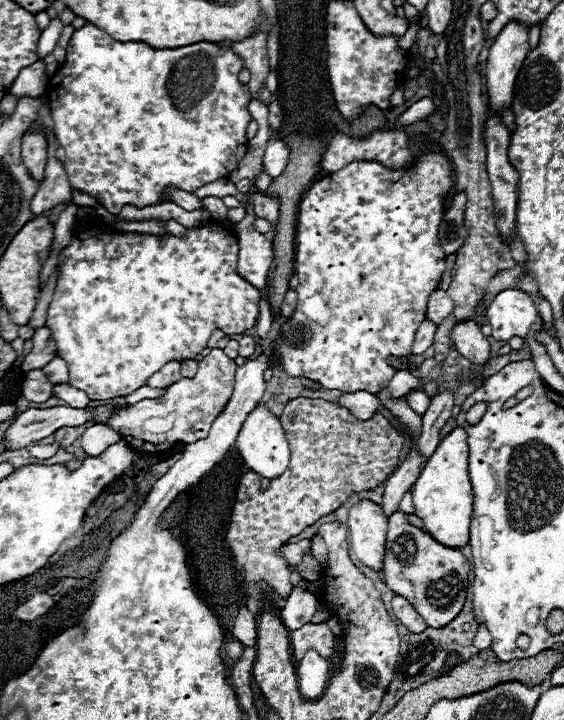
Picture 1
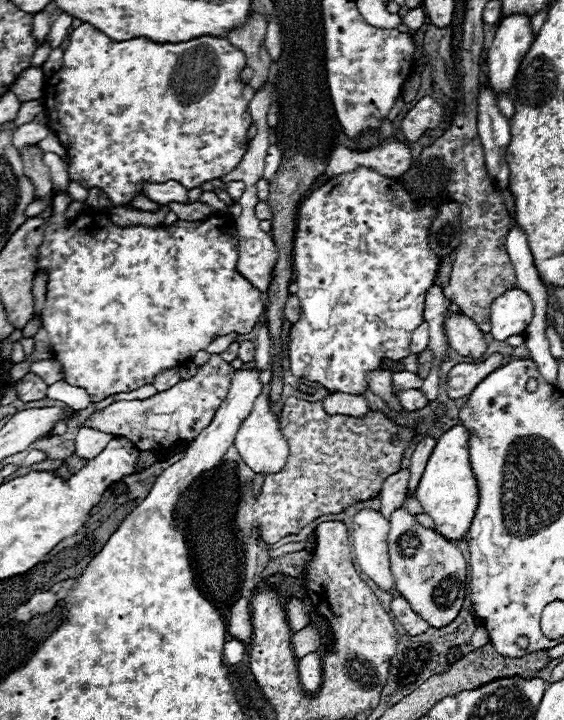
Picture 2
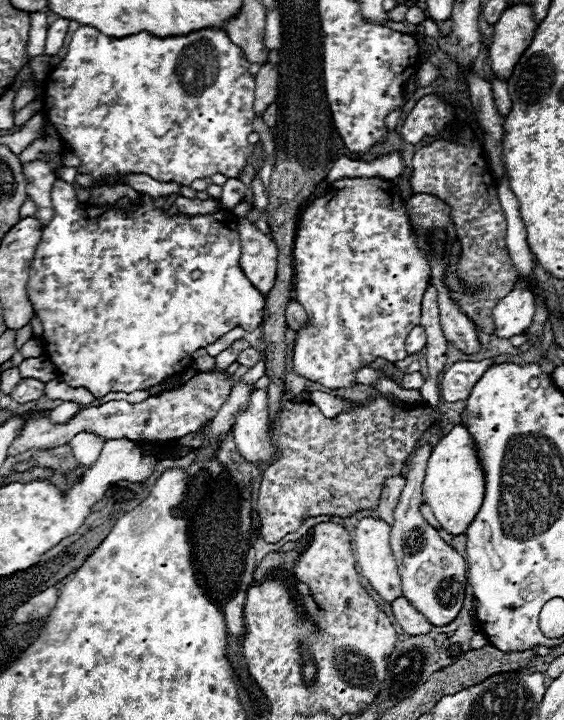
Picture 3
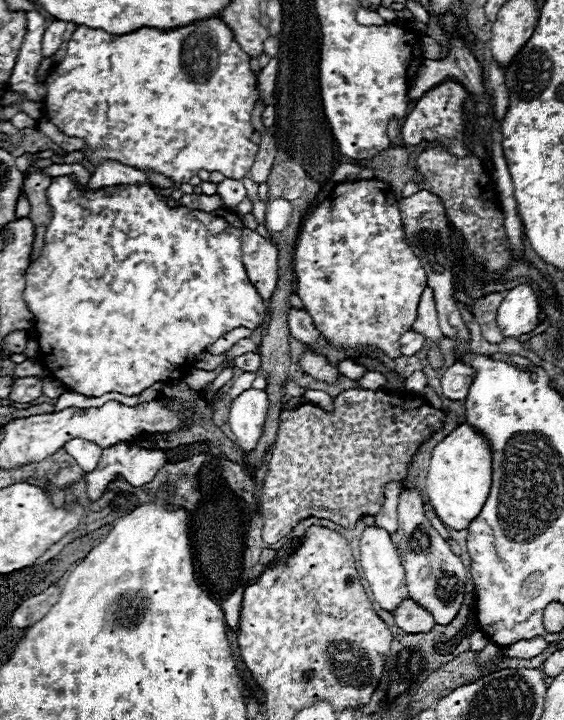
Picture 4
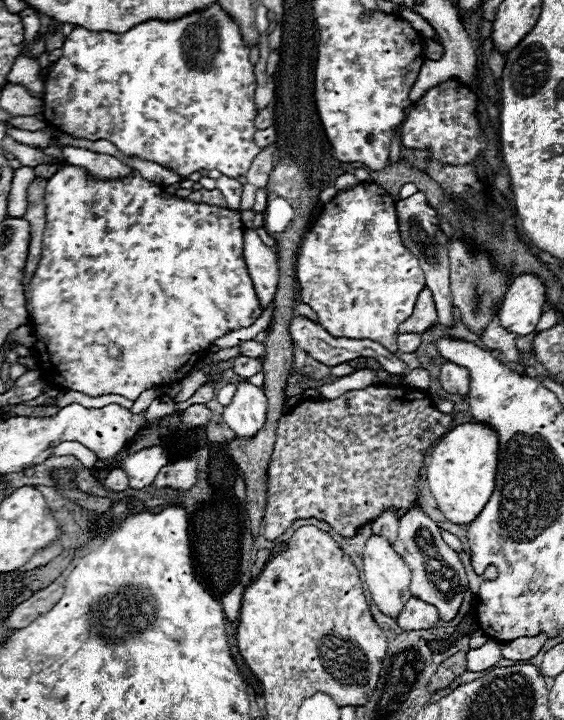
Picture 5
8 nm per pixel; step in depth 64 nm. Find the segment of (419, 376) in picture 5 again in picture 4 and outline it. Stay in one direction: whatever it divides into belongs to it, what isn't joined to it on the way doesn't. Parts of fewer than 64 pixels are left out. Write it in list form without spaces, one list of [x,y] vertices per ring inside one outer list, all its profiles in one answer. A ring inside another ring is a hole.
[[[416,370],[414,374],[410,374],[410,376],[406,378],[406,390],[408,390],[408,392],[422,392],[426,384],[428,384],[428,382],[426,382],[426,374],[420,372],[420,370]]]

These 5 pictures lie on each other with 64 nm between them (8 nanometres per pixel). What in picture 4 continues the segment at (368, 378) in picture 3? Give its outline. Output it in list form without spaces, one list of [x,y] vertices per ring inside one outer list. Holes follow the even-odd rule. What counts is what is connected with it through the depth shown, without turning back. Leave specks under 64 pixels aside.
[[[346,360],[346,362],[340,366],[340,372],[342,372],[346,378],[350,378],[350,380],[358,380],[358,378],[362,378],[362,374],[364,374],[366,370],[368,370],[366,366],[354,364],[352,360]]]

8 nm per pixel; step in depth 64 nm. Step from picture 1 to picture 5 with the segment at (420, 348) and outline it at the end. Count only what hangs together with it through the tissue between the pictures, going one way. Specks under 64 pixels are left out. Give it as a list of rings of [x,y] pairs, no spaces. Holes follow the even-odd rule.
[[[406,332],[406,334],[398,336],[398,350],[400,352],[406,352],[406,354],[416,352],[420,344],[422,344],[422,336],[420,334],[408,334]]]

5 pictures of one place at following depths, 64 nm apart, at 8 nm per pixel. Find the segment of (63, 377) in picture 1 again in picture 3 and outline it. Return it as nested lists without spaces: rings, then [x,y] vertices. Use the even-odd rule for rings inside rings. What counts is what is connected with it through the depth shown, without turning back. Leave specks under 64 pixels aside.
[[[28,358],[20,364],[20,374],[24,378],[40,378],[42,382],[50,382],[54,380],[56,374],[56,366],[52,366],[52,362],[48,362],[46,358]]]

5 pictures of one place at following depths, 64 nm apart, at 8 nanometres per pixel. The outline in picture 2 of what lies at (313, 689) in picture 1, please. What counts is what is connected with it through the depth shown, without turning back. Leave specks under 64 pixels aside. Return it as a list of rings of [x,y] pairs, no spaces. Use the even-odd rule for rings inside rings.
[[[310,652],[304,658],[298,660],[298,676],[300,676],[300,686],[308,694],[316,694],[322,684],[322,660],[320,654]]]

